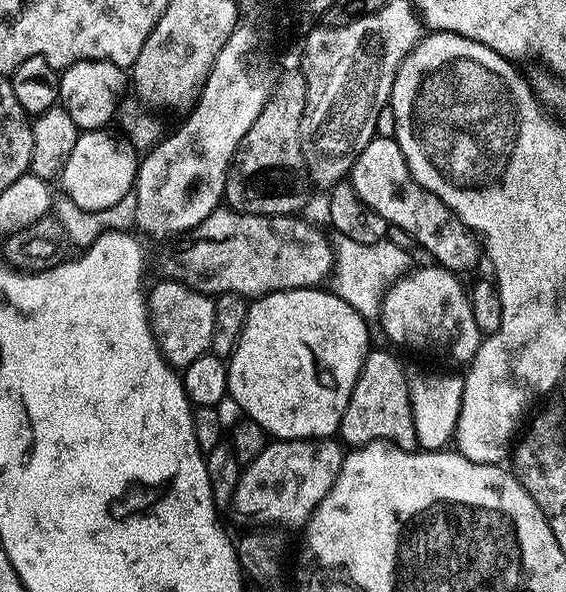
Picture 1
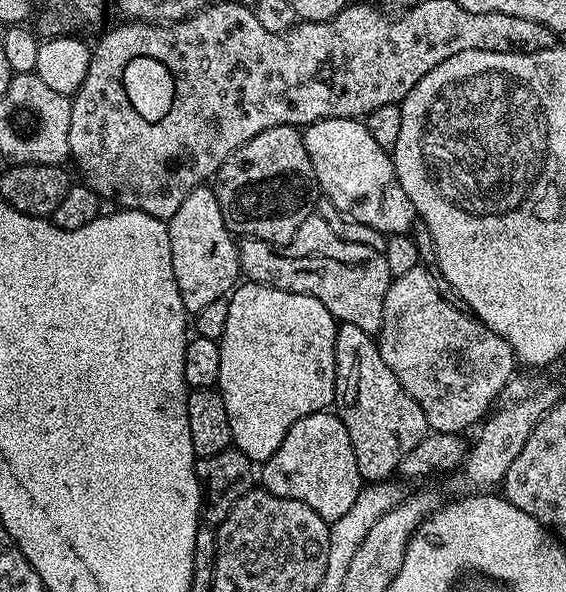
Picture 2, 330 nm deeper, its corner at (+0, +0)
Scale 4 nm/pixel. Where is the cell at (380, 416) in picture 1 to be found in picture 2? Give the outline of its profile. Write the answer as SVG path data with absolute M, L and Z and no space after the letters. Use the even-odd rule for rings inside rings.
M340 324L336 329L336 398L334 411L346 426L346 434L350 434L350 442L354 446L354 458L358 462L361 481L387 481L397 471L399 463L410 450L422 442L430 432L426 422L426 414L422 414L422 406L406 394L402 382L394 378L394 370L382 362L380 345L369 333L353 324Z

